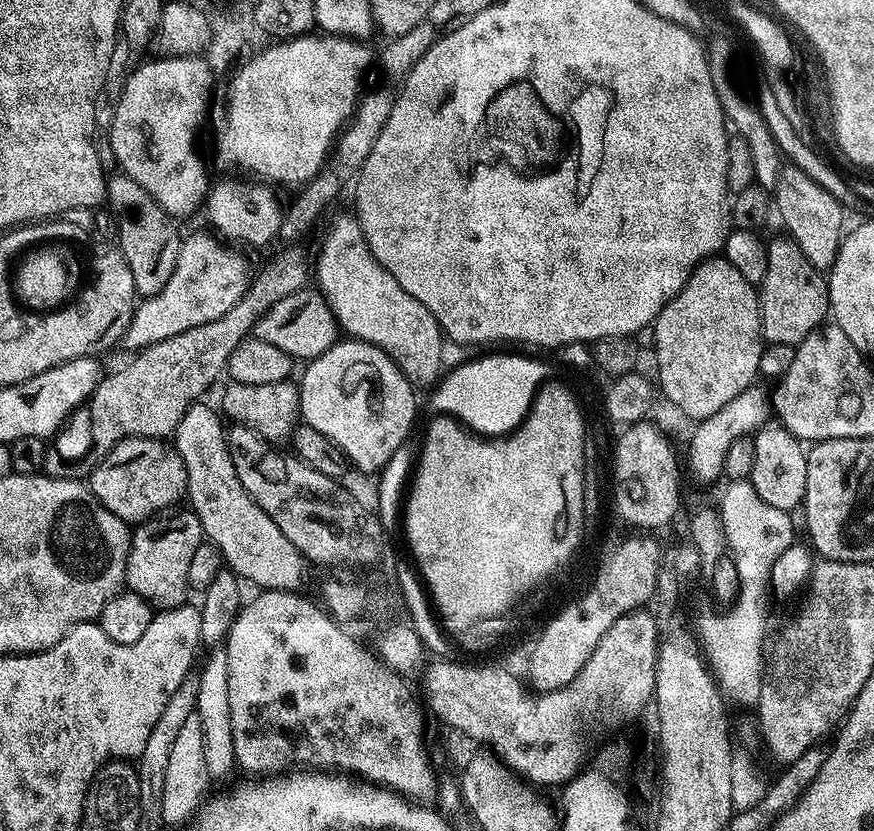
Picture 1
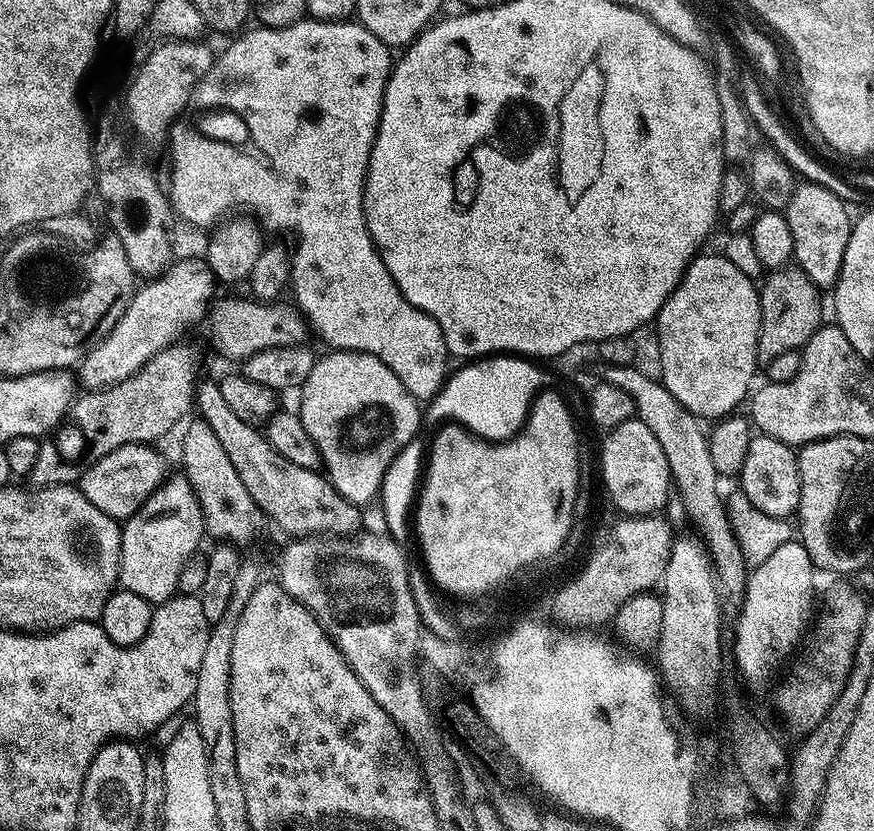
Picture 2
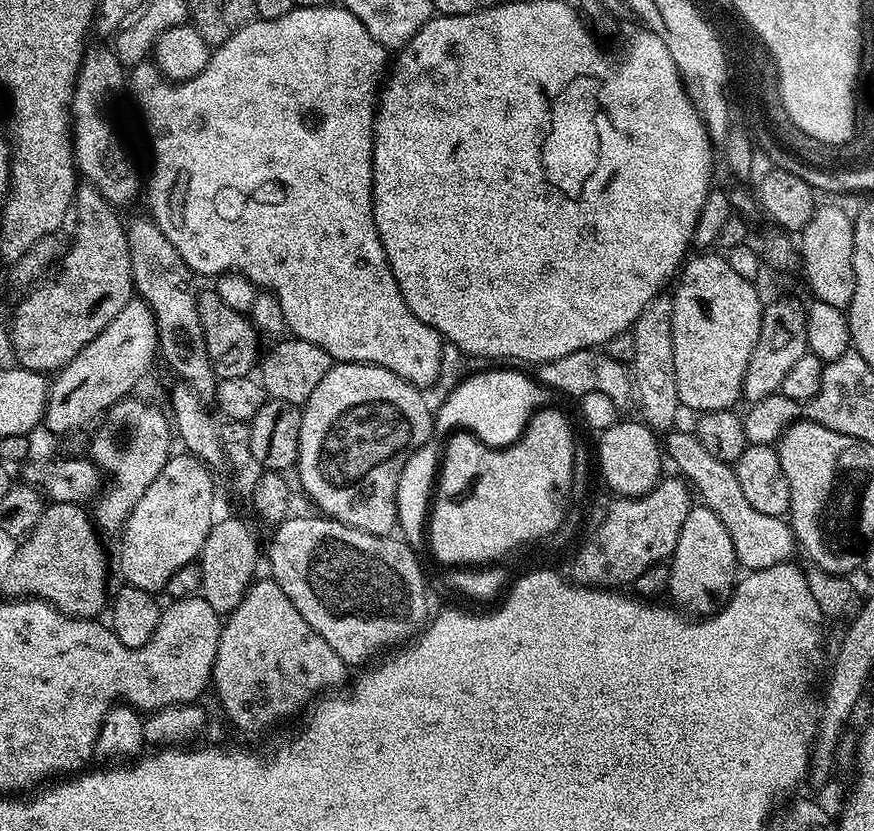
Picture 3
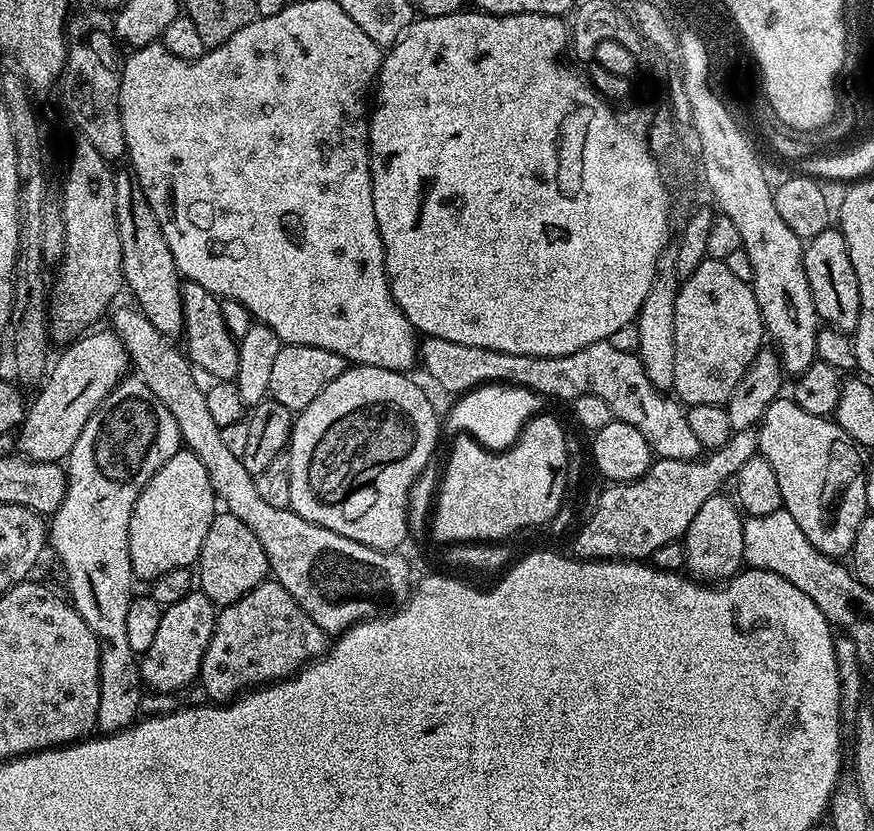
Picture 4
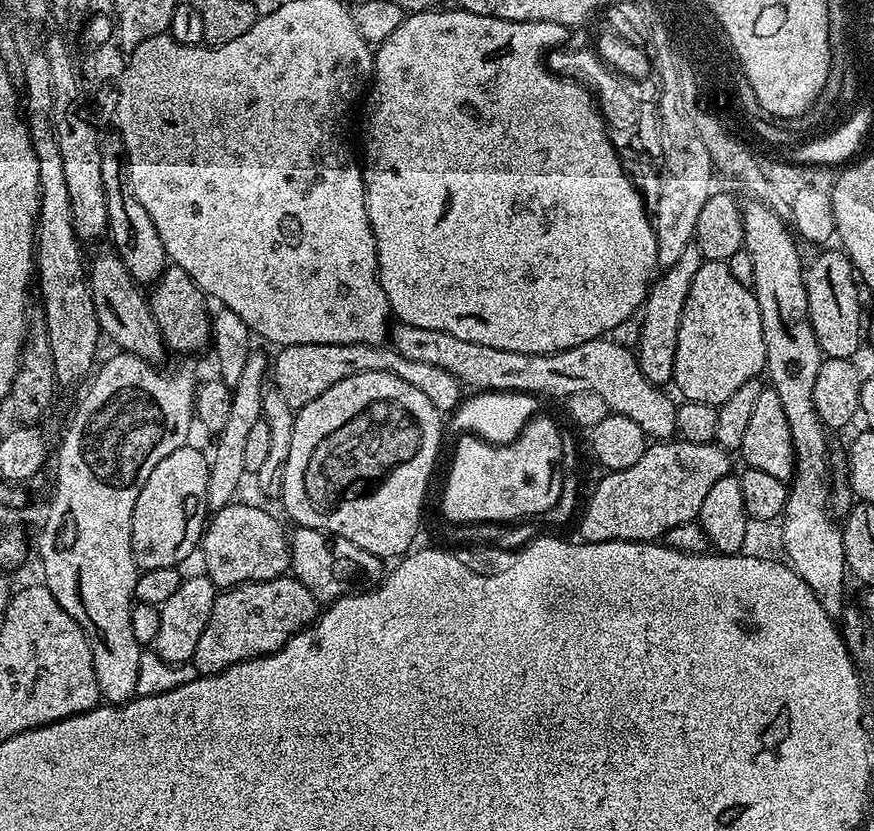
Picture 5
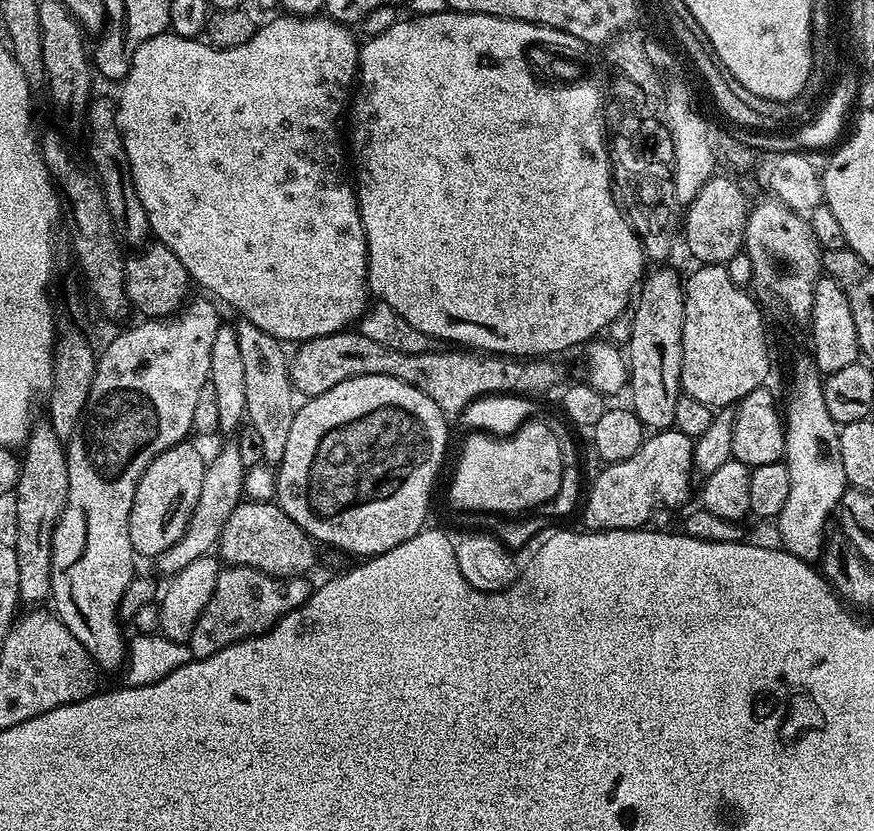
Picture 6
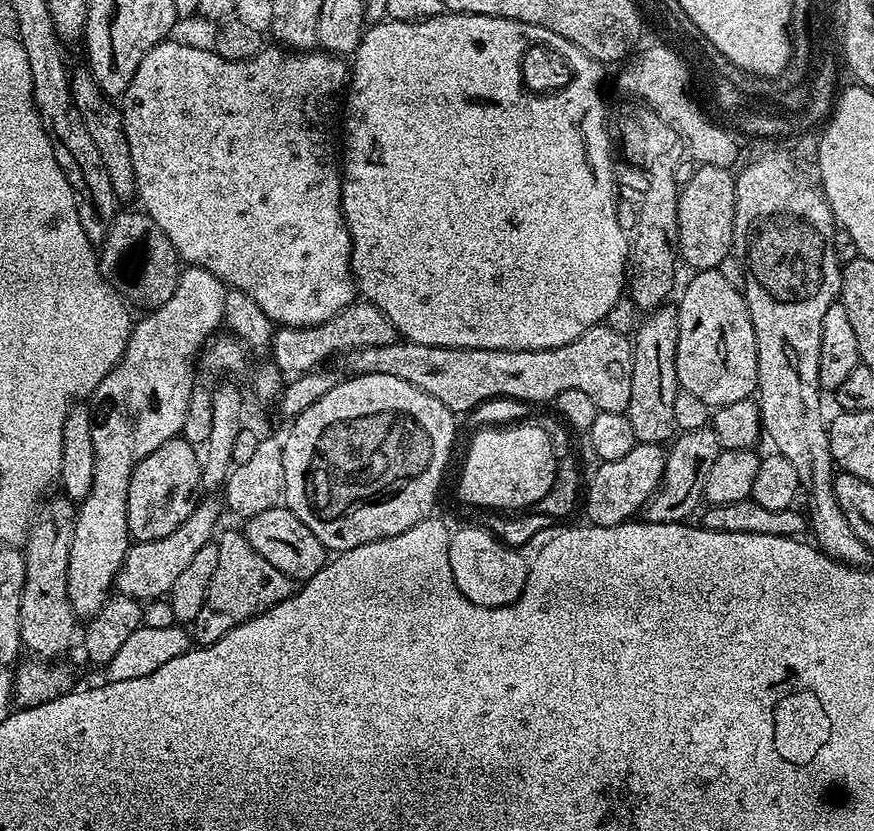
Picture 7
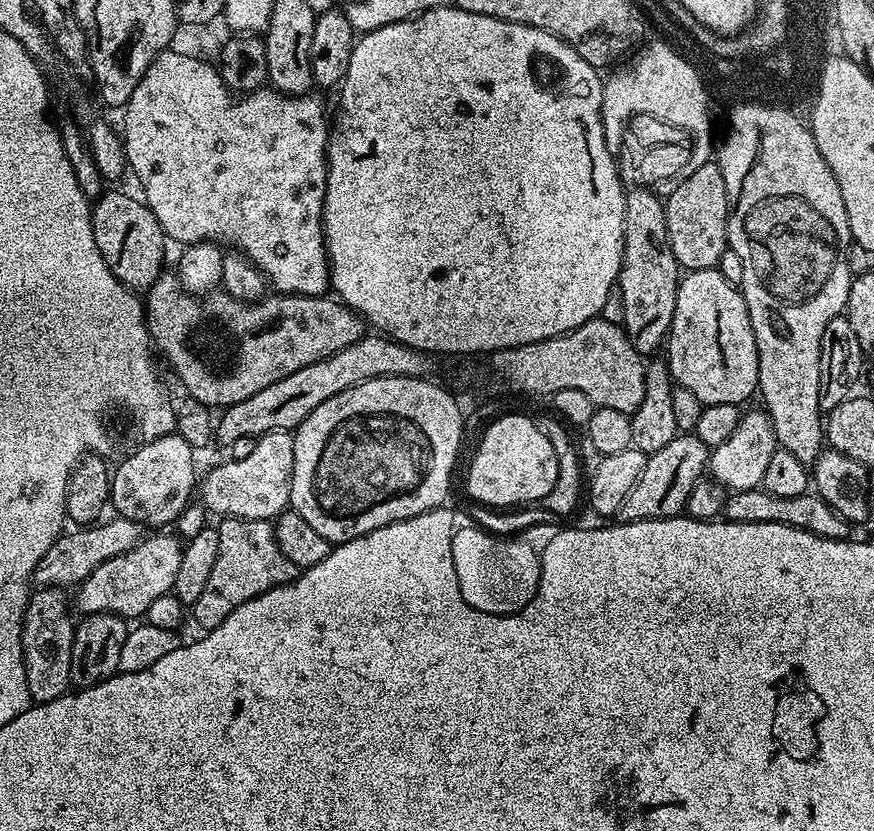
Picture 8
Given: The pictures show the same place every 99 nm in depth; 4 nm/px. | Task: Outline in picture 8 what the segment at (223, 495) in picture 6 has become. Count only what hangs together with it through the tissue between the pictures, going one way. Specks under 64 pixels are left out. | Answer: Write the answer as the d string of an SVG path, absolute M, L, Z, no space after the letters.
M172 534L148 535L134 550L102 562L98 570L79 584L75 589L74 604L81 608L81 613L109 612L125 618L140 618L146 610L150 610L150 602L154 602L154 598L162 598L172 592L174 578L178 578L178 566L182 566L184 544Z

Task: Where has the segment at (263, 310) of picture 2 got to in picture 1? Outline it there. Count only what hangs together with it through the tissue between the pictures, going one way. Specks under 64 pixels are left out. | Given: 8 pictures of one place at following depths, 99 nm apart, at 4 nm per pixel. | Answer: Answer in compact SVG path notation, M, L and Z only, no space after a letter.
M311 291L292 293L266 310L255 325L255 339L270 342L270 346L278 346L278 350L286 350L286 354L290 354L296 362L318 358L330 345L337 343L338 325L332 319L332 311L319 291Z

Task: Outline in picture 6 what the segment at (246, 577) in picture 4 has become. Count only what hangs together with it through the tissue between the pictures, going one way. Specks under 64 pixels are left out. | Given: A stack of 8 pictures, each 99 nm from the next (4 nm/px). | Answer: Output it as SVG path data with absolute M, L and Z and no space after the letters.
M245 499L226 519L218 543L218 556L225 565L246 566L271 576L304 576L316 564L316 548L311 536L281 510L275 502Z

